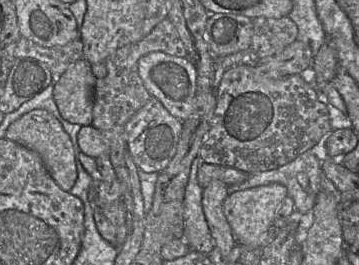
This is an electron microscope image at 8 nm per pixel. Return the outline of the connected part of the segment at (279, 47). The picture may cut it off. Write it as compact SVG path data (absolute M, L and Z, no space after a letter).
M257 17L252 21L253 35L250 50L255 58L278 54L297 40L297 25L289 17Z

